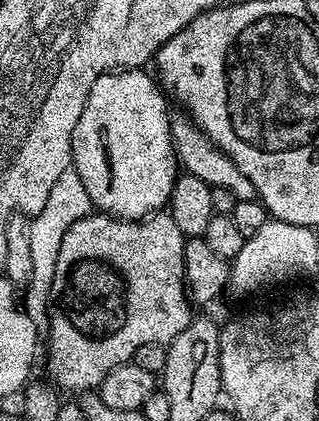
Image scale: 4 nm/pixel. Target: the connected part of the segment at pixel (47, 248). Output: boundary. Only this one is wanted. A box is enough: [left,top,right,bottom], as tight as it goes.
[22,166,94,332]

